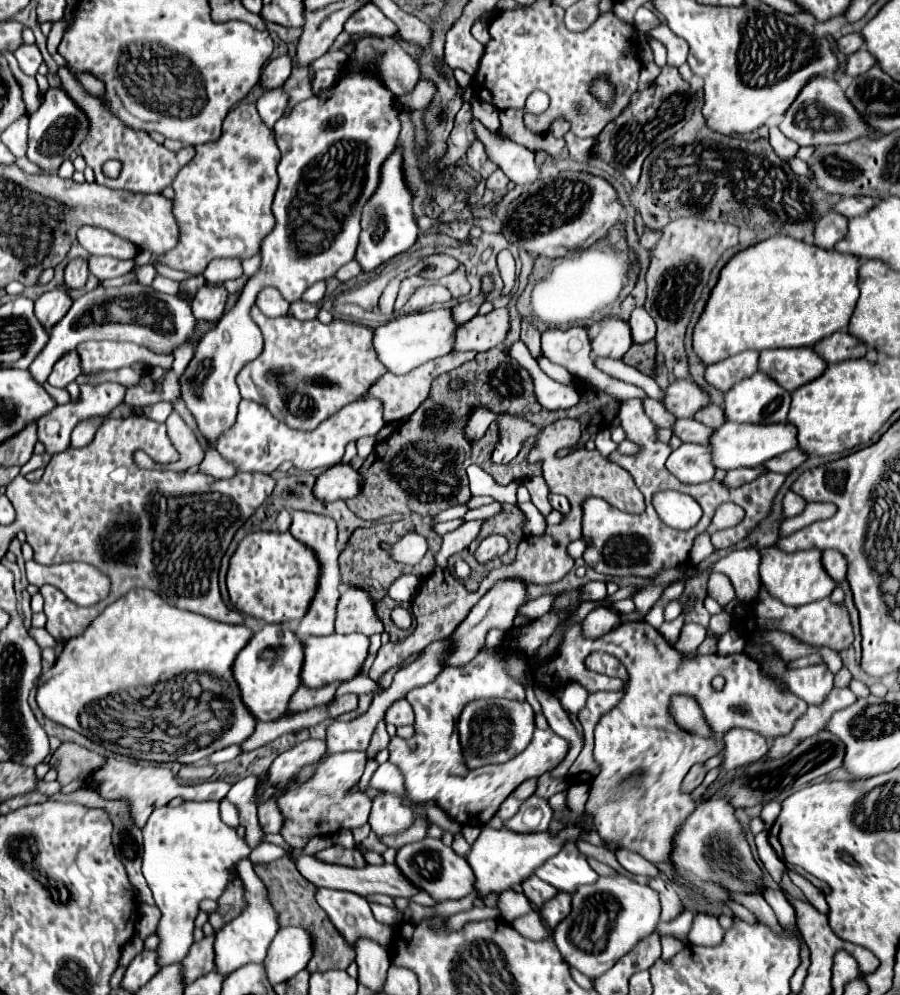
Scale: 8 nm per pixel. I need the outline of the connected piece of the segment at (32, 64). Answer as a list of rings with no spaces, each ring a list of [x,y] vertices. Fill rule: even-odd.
[[[22,44],[22,46],[14,52],[14,56],[16,56],[22,72],[24,72],[24,74],[30,74],[30,76],[34,76],[34,74],[38,72],[38,66],[42,64],[42,54],[40,54],[40,50],[38,50],[36,44],[32,44],[32,46]]]

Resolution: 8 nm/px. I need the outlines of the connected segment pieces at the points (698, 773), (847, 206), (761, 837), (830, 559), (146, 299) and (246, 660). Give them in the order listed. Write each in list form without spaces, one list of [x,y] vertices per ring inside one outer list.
[[[696,764],[696,766],[692,766],[692,768],[690,768],[690,772],[686,774],[684,782],[682,782],[682,792],[690,794],[694,788],[698,788],[698,786],[702,784],[704,776],[706,776],[706,770],[704,770],[704,766],[702,766],[702,764]]]
[[[854,196],[854,198],[842,198],[832,210],[840,212],[844,218],[854,218],[854,216],[862,216],[866,214],[870,208],[874,206],[872,198],[864,198],[864,196]]]
[[[760,832],[756,834],[756,848],[758,848],[758,856],[762,862],[762,868],[768,872],[768,876],[780,884],[782,882],[782,872],[784,872],[784,862],[776,856],[776,852],[772,850],[770,842],[768,842],[768,832]]]
[[[824,550],[822,552],[822,564],[824,564],[824,570],[828,570],[828,576],[840,584],[846,576],[846,558],[836,552],[836,550]]]
[[[124,284],[120,288],[96,288],[74,300],[68,314],[50,330],[50,340],[44,350],[30,364],[30,374],[38,384],[44,384],[52,372],[54,362],[66,352],[72,352],[80,342],[86,340],[128,340],[150,348],[156,354],[172,354],[182,344],[196,324],[190,304],[178,296],[170,296],[154,290],[152,286]]]
[[[266,624],[240,650],[238,658],[234,660],[232,674],[238,682],[244,706],[248,708],[248,712],[252,712],[252,716],[256,716],[258,722],[276,720],[286,712],[290,696],[300,686],[302,658],[302,642],[284,624]]]

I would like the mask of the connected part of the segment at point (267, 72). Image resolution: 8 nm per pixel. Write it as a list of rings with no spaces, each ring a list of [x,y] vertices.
[[[280,56],[276,60],[270,60],[268,66],[264,68],[262,72],[262,78],[260,78],[260,86],[264,90],[272,90],[272,88],[280,88],[288,76],[292,72],[292,58],[290,56]]]

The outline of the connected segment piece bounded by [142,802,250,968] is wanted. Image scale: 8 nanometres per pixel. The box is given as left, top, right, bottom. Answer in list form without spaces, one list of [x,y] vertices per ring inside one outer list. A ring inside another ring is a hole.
[[[184,802],[178,808],[162,806],[152,812],[144,832],[144,864],[142,874],[152,890],[154,902],[162,912],[156,928],[160,944],[156,948],[158,966],[178,964],[192,946],[194,918],[198,902],[204,898],[218,900],[228,880],[238,876],[230,872],[238,860],[250,854],[246,842],[238,836],[236,828],[220,820],[218,802]]]

